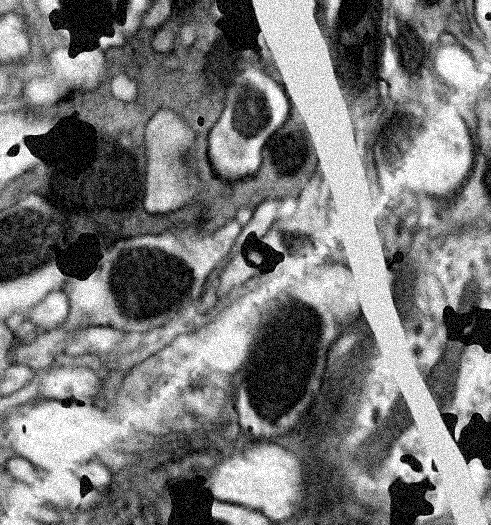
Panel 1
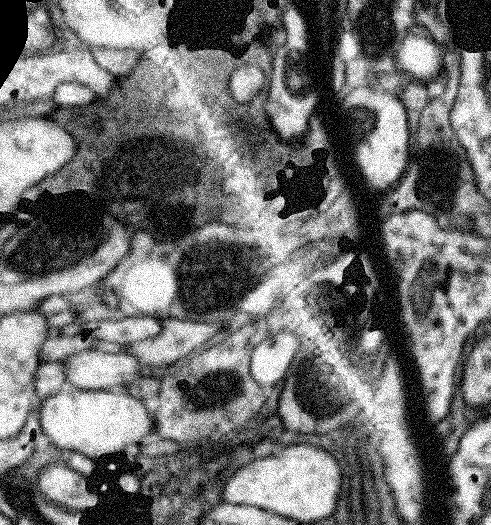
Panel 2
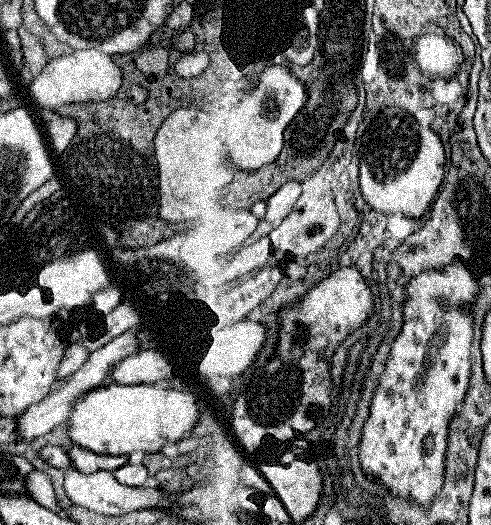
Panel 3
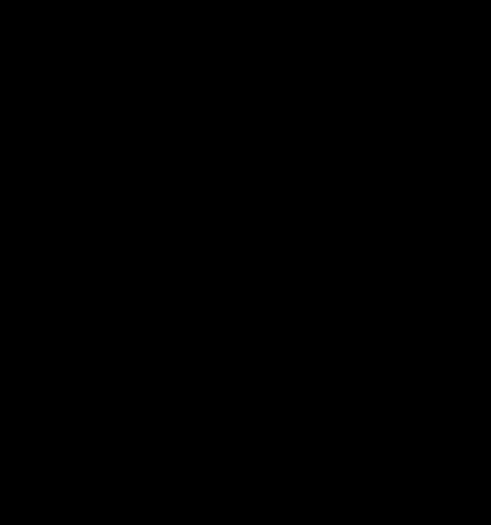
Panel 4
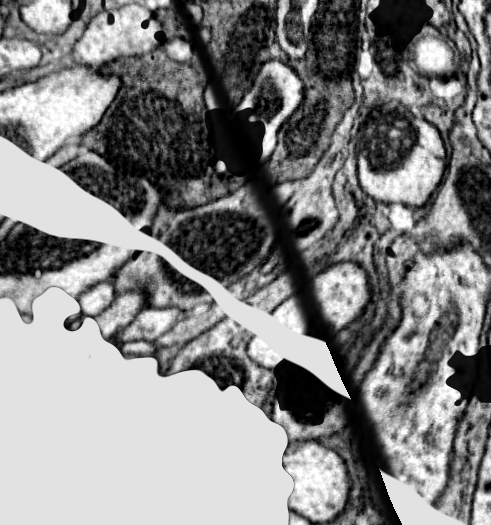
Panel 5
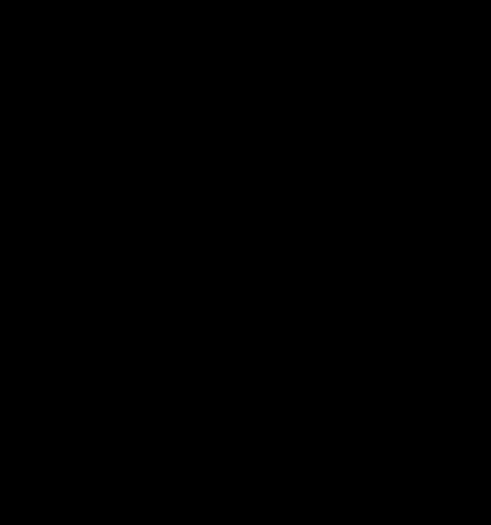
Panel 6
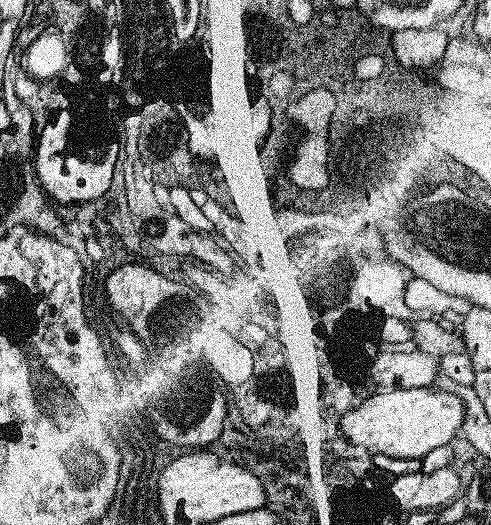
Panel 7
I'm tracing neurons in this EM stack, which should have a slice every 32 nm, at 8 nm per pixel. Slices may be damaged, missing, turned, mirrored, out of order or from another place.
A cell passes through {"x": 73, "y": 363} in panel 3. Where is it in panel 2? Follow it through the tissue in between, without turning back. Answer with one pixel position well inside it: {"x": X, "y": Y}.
{"x": 50, "y": 381}

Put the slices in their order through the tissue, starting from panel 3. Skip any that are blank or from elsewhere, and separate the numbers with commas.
3, 5, 1, 7, 2

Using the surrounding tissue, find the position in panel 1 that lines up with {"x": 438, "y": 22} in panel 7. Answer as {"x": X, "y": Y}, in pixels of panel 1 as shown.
{"x": 60, "y": 40}

